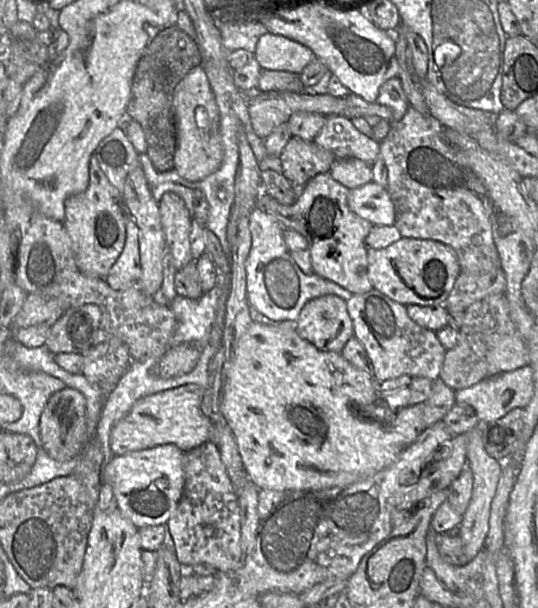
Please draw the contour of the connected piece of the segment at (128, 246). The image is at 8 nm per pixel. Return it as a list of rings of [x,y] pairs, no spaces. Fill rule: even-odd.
[[[127,215],[123,251],[104,279],[112,289],[120,291],[137,285],[140,278],[139,228],[135,220]]]

